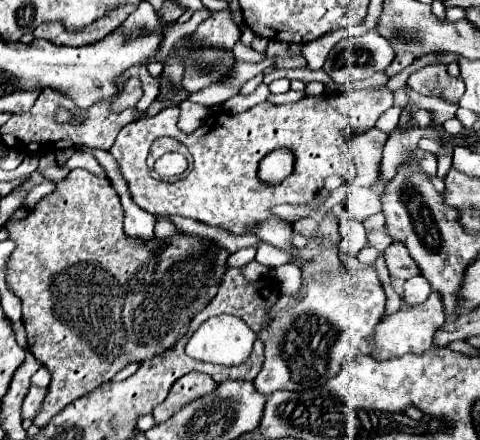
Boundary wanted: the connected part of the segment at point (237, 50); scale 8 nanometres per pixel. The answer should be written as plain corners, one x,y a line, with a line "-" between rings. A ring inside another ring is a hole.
238,41
233,49
233,54
236,59
244,59
244,61
252,61
252,59
264,59
264,55
260,55
260,53
256,53
254,49
250,49
240,41

